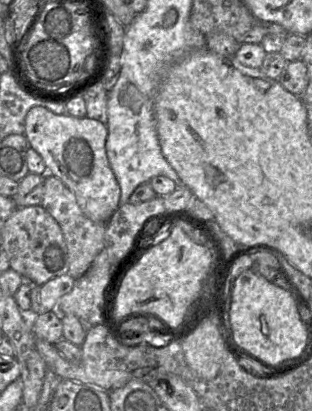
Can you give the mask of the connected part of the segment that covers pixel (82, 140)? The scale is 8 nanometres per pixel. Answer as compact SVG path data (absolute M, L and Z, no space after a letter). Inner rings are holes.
M36 106L27 113L24 135L42 157L48 174L60 179L75 195L84 215L94 222L107 223L120 205L121 193L106 154L107 126L88 117L57 115Z

